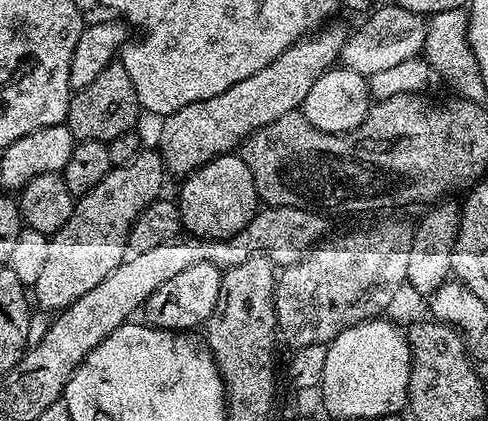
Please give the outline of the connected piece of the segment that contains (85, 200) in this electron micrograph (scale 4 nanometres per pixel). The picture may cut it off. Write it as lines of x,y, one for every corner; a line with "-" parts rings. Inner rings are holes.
143,150
132,158
132,162
111,167
107,174
88,194
77,197
74,212
64,226
60,226
48,239
48,255
40,278
32,286
32,296
50,314
70,308
92,286
100,286
116,266
120,266
128,255
126,239
135,218
153,200
163,195
162,183
168,179
161,151

